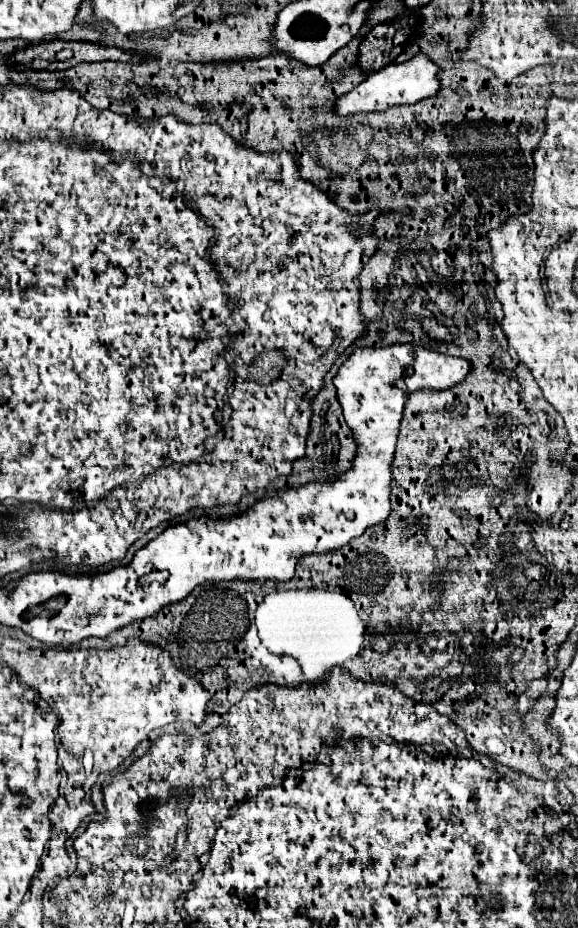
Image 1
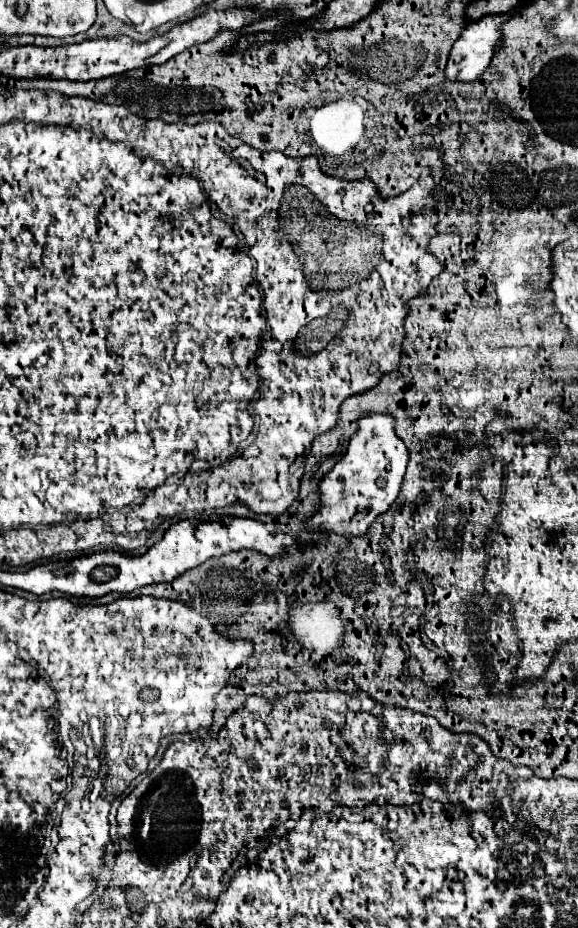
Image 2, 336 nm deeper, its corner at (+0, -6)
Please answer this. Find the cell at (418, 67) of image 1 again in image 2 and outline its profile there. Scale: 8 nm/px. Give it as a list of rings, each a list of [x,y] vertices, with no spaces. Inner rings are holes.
[[[490,15],[482,17],[482,21],[472,21],[466,25],[450,51],[446,63],[446,79],[460,83],[478,79],[490,63],[494,49],[500,45],[500,23],[504,21],[506,15]]]

